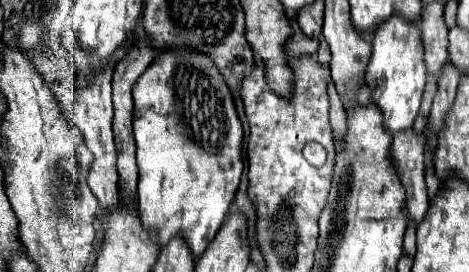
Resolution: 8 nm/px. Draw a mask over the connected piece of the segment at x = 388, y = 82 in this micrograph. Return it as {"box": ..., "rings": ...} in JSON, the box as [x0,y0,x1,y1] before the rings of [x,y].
{"box":[365,16,427,136],"rings":[[[399,16],[387,20],[387,24],[381,24],[381,28],[375,32],[373,38],[373,54],[371,54],[371,64],[367,66],[365,80],[371,88],[371,102],[383,114],[385,132],[395,136],[397,132],[411,130],[413,120],[419,114],[421,94],[427,80],[425,64],[423,64],[423,44],[421,44],[419,28],[415,24],[403,22],[403,18],[399,20]]]}

